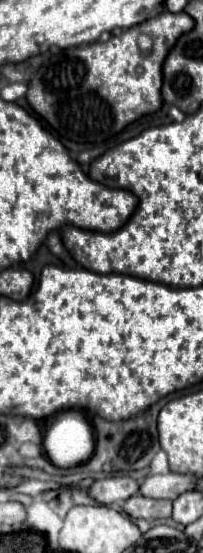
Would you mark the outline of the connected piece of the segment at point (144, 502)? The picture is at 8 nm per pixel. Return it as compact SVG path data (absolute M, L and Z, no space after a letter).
M132 495L128 501L124 501L122 509L132 519L162 519L162 517L172 515L172 501Z

